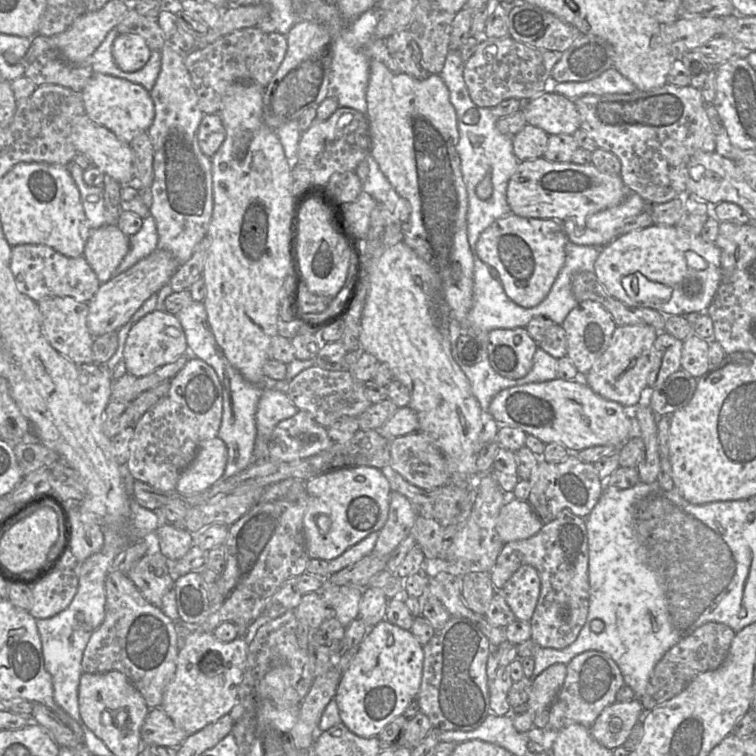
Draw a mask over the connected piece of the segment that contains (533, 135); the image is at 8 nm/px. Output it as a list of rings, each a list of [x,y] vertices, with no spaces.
[[[526,124],[512,137],[513,151],[519,162],[543,157],[549,135],[539,127]]]

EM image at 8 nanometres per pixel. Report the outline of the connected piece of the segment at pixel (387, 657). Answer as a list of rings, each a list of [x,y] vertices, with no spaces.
[[[383,619],[369,628],[358,645],[358,653],[343,672],[334,700],[341,722],[354,734],[376,737],[382,729],[402,715],[420,689],[424,652],[410,630],[402,629]]]

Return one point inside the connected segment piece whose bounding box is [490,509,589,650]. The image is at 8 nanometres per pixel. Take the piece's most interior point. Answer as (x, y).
(559, 552)

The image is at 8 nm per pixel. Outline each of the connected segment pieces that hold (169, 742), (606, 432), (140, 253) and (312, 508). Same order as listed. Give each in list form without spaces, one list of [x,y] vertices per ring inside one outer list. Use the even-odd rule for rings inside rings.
[[[160,707],[149,710],[141,727],[142,744],[151,746],[178,748],[187,736]]]
[[[556,378],[506,388],[493,397],[488,408],[488,412],[500,426],[520,428],[545,444],[554,442],[563,445],[570,453],[578,453],[593,446],[625,443],[633,436],[630,410],[617,402],[601,397],[580,378],[570,381]]]
[[[149,214],[143,219],[141,229],[129,237],[129,250],[121,263],[116,274],[125,272],[137,262],[150,255],[159,247],[159,238],[154,218]]]
[[[355,466],[330,470],[305,482],[307,507],[303,516],[303,529],[307,554],[312,559],[330,562],[369,534],[379,532],[387,521],[390,504],[390,486],[384,475],[374,467]],[[324,515],[330,520],[330,527],[323,532],[317,520]]]

